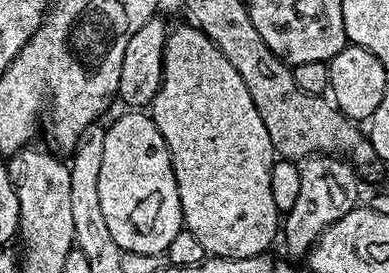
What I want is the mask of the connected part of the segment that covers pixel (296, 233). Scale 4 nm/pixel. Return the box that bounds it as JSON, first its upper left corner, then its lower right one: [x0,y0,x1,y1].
[280,154,359,257]

